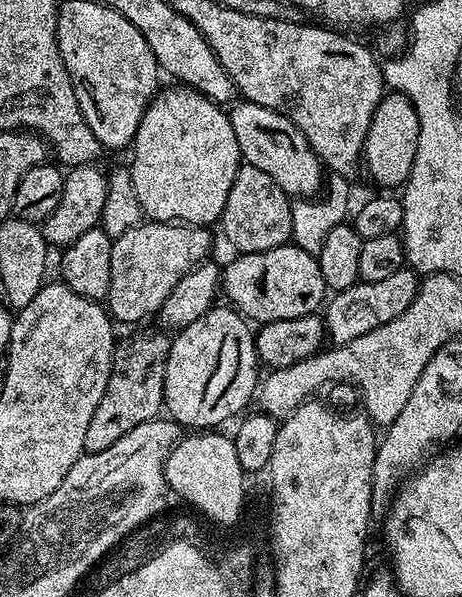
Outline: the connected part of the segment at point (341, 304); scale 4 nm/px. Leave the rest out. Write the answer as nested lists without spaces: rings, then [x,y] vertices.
[[[401,268],[389,279],[376,282],[358,282],[346,290],[337,291],[324,310],[325,331],[333,345],[349,343],[382,324],[396,319],[413,303],[420,283],[419,275],[410,268]]]

